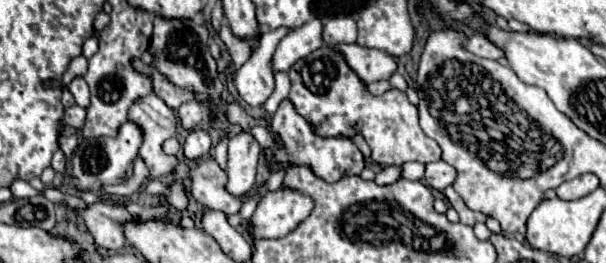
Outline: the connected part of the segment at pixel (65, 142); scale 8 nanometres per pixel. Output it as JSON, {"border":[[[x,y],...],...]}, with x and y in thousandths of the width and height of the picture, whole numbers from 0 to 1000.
{"border":[[[102,513],[102,521],[99,521],[99,567],[112,589],[112,620],[109,620],[109,635],[112,635],[112,673],[116,673],[116,597],[119,597],[119,582],[122,582],[122,559],[125,559],[125,521],[122,521],[122,513]]]}

